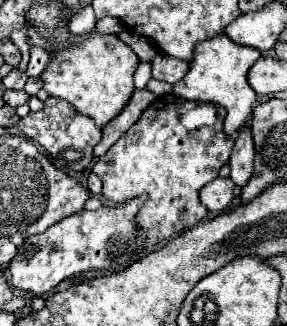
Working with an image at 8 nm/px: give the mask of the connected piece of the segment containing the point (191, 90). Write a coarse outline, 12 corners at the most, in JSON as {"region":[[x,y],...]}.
{"region":[[226,35],[194,49],[174,93],[226,109],[224,133],[250,121],[248,71],[260,51]]}

